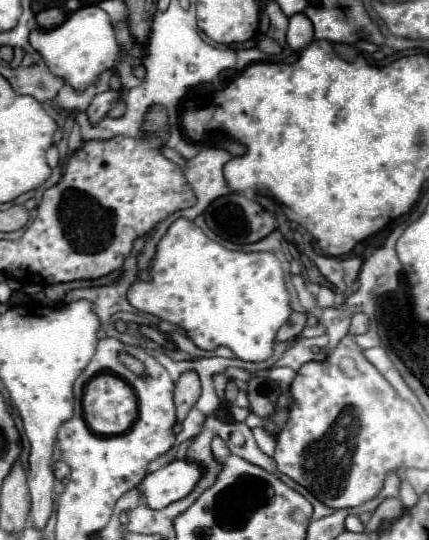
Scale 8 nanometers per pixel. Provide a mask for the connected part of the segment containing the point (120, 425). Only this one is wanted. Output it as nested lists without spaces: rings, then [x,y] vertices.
[[[114,374],[94,376],[86,384],[82,406],[84,406],[84,418],[86,418],[88,426],[100,436],[122,434],[134,424],[134,418],[138,418],[138,404],[136,404],[134,390],[122,378],[118,378]]]

